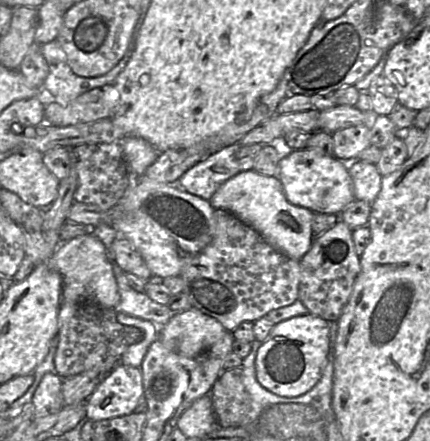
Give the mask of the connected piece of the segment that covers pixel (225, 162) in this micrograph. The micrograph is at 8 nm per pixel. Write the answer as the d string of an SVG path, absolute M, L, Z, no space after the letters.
M239 143L232 144L200 161L179 178L177 185L209 201L225 181L239 173L235 156L240 147Z

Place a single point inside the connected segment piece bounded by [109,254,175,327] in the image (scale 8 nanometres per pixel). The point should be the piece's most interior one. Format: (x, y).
(138, 304)

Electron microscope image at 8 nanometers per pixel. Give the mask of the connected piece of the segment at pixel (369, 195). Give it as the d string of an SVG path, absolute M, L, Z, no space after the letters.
M353 160L348 165L348 171L353 181L355 200L363 200L373 204L382 185L382 176L375 164Z

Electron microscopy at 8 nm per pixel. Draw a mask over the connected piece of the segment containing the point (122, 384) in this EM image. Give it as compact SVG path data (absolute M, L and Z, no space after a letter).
M118 364L86 402L86 419L100 421L134 413L144 395L139 368Z

